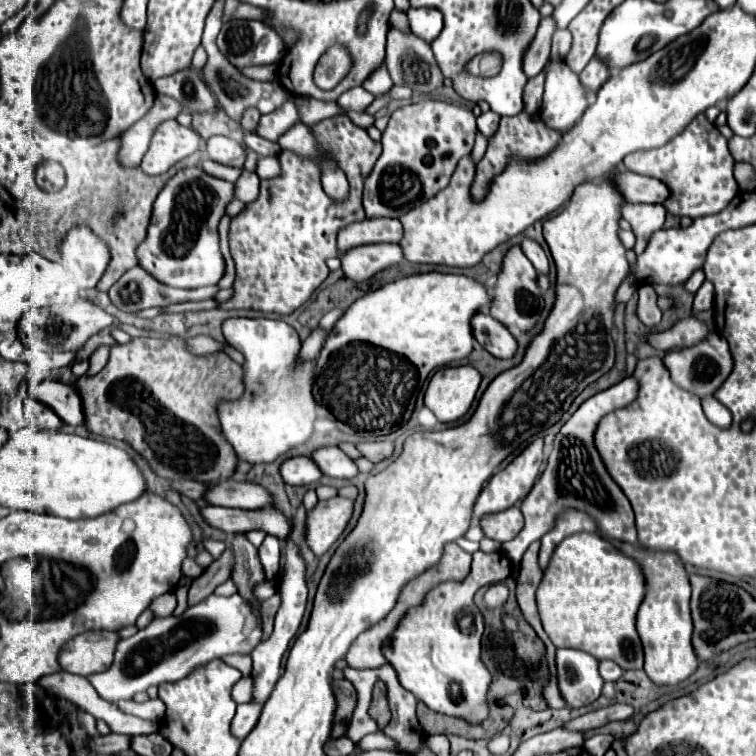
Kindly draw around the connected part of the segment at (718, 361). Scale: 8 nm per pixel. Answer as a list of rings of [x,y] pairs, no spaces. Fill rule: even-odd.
[[[718,332],[708,334],[702,342],[690,346],[690,348],[678,348],[672,350],[664,356],[664,364],[670,370],[672,380],[684,388],[684,390],[692,390],[694,394],[698,394],[702,398],[702,406],[704,406],[704,414],[716,424],[720,426],[720,402],[714,400],[714,390],[722,384],[722,376],[726,376],[726,372],[732,370],[732,356],[728,350],[728,342],[726,338],[722,338]]]

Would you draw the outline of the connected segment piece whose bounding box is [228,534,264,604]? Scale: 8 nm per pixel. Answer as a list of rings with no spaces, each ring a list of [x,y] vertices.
[[[236,534],[228,546],[232,548],[234,554],[234,566],[230,578],[234,580],[238,592],[244,598],[248,598],[252,604],[258,604],[258,600],[252,596],[252,588],[264,580],[258,548],[246,538],[246,534]]]

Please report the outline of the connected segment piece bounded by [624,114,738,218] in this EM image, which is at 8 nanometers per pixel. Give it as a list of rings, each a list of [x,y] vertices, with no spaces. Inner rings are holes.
[[[698,114],[698,118],[694,118],[694,122],[690,122],[684,132],[672,138],[666,146],[630,154],[624,158],[624,166],[636,174],[654,176],[664,182],[670,196],[663,206],[667,212],[678,217],[698,218],[716,214],[738,194],[738,184],[732,174],[734,158],[728,152],[728,140],[712,122],[708,122],[704,114]]]

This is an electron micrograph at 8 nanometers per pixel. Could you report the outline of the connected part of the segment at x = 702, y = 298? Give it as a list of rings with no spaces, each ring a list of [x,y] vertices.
[[[706,280],[700,290],[696,292],[696,298],[694,298],[694,312],[700,312],[700,310],[710,310],[712,308],[712,302],[714,302],[714,286],[710,280]]]

